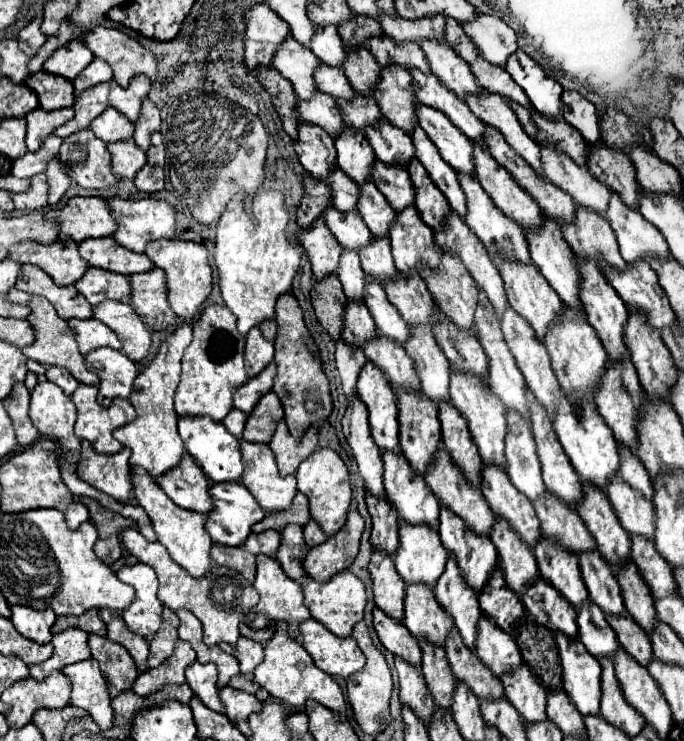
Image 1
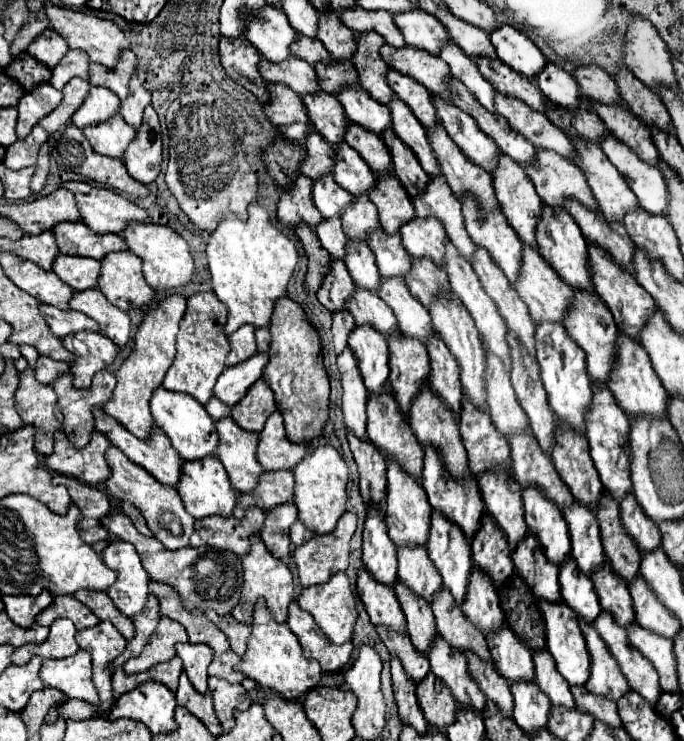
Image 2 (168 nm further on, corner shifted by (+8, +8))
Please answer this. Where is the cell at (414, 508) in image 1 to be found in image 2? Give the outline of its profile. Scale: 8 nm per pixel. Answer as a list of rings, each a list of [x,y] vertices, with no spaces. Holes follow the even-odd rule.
[[[385,389],[385,395],[381,395],[381,399],[373,399],[373,395],[369,395],[367,435],[377,447],[381,447],[381,451],[385,455],[393,455],[395,461],[399,461],[407,473],[411,473],[413,477],[417,477],[417,481],[421,481],[423,451],[421,451],[421,447],[417,447],[417,439],[413,439],[413,431],[409,431],[409,423],[405,423],[405,419],[401,419],[401,415],[397,415],[397,405],[393,403],[393,391]]]

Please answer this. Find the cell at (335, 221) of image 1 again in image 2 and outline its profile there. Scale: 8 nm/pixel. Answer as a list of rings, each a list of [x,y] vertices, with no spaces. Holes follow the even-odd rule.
[[[325,175],[325,179],[319,179],[313,183],[313,203],[321,211],[325,219],[341,215],[341,209],[347,207],[353,201],[353,195],[345,191],[333,175]]]

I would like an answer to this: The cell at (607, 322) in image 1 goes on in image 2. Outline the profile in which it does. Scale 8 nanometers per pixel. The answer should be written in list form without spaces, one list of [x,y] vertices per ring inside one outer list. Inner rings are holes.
[[[543,207],[541,223],[537,225],[537,245],[539,253],[553,265],[553,269],[561,275],[561,279],[565,279],[575,289],[593,291],[587,267],[587,241],[581,235],[581,229],[573,221],[573,217],[565,209],[549,211],[549,207]]]

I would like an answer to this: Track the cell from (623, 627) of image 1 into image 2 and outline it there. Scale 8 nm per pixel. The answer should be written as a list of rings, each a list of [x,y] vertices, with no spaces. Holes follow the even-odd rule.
[[[605,561],[597,569],[597,573],[591,575],[591,579],[595,583],[595,591],[599,595],[601,607],[611,611],[621,627],[633,623],[635,613],[633,613],[629,589],[625,587],[625,583],[621,583],[621,579],[617,579],[617,575],[613,575],[613,567],[609,567],[609,561]]]

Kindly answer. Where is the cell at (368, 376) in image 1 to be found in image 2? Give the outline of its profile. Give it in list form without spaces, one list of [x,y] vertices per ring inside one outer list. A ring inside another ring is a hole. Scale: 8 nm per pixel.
[[[355,327],[353,335],[349,335],[349,347],[359,361],[365,387],[369,391],[381,391],[389,377],[387,339],[381,339],[373,327]]]

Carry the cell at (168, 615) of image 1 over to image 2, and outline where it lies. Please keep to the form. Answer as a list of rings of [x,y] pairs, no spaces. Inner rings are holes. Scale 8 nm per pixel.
[[[149,595],[147,605],[143,607],[141,613],[133,617],[133,623],[135,623],[135,635],[133,639],[127,641],[125,651],[117,659],[117,665],[123,665],[127,659],[137,657],[143,651],[143,647],[149,643],[149,635],[155,631],[159,623],[159,601],[155,595]]]

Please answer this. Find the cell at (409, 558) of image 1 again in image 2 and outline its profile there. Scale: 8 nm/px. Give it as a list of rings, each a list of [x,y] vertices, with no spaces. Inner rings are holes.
[[[387,463],[385,521],[389,527],[389,537],[393,539],[395,545],[403,545],[403,543],[425,545],[427,543],[431,507],[429,507],[429,499],[425,499],[425,489],[417,483],[417,479],[409,479],[409,475],[401,471],[401,467],[393,467],[393,463]]]

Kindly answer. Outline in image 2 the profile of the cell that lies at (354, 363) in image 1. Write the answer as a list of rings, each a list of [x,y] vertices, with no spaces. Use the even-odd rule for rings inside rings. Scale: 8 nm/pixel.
[[[347,309],[333,313],[333,327],[331,327],[331,331],[333,331],[333,345],[335,345],[335,353],[337,355],[347,347],[347,337],[349,337],[353,327],[355,327],[353,315]]]

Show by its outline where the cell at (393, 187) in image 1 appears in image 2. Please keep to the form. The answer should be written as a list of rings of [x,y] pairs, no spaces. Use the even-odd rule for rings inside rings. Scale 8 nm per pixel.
[[[349,123],[349,131],[345,133],[345,141],[363,157],[375,175],[391,173],[391,157],[379,135],[369,135],[369,131],[357,127],[357,123]]]

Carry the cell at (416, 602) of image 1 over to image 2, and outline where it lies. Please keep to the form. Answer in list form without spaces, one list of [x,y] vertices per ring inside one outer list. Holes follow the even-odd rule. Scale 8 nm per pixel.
[[[397,547],[399,579],[417,595],[431,601],[433,593],[441,589],[441,575],[429,559],[425,547]]]

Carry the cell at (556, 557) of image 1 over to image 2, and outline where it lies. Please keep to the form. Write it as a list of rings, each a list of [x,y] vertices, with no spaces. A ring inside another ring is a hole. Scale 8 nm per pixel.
[[[537,487],[523,489],[523,503],[529,533],[539,539],[549,561],[561,565],[571,551],[569,529],[561,511],[557,511],[557,507],[553,507],[553,503],[549,503],[549,499],[537,491]]]

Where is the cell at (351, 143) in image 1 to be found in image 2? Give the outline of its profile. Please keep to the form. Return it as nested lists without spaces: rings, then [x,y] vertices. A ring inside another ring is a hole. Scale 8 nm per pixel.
[[[305,95],[305,109],[309,111],[311,123],[317,127],[317,131],[331,143],[337,145],[345,139],[345,127],[347,127],[347,115],[337,101],[335,95]]]

